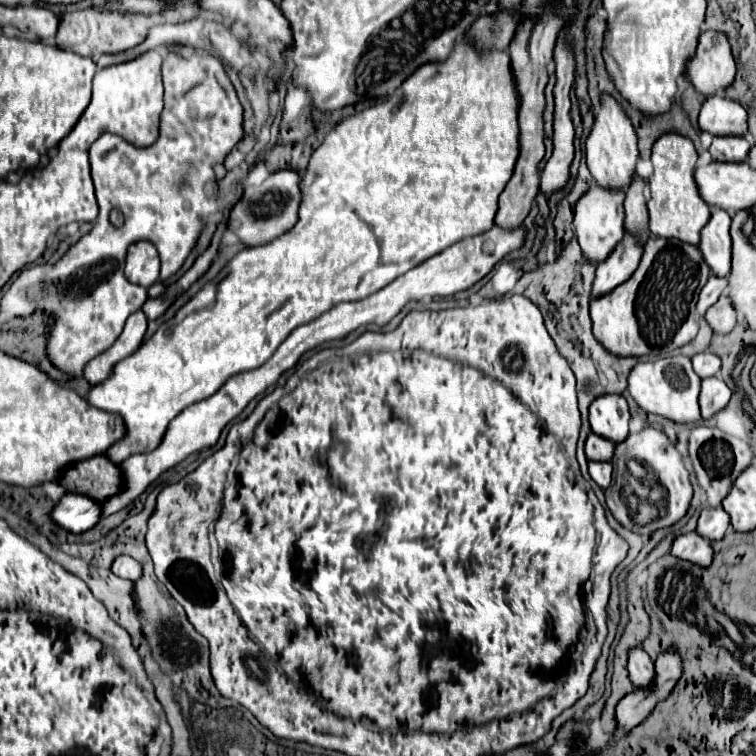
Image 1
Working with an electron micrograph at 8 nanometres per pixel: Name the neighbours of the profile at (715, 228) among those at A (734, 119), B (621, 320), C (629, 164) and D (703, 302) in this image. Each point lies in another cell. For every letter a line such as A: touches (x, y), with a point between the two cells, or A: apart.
A: apart
B: touches (704, 260)
C: apart
D: touches (718, 276)

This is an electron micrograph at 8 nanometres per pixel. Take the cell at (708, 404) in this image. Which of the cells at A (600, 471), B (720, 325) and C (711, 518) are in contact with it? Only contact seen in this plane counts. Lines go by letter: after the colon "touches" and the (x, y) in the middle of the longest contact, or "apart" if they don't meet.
A: apart
B: apart
C: apart

